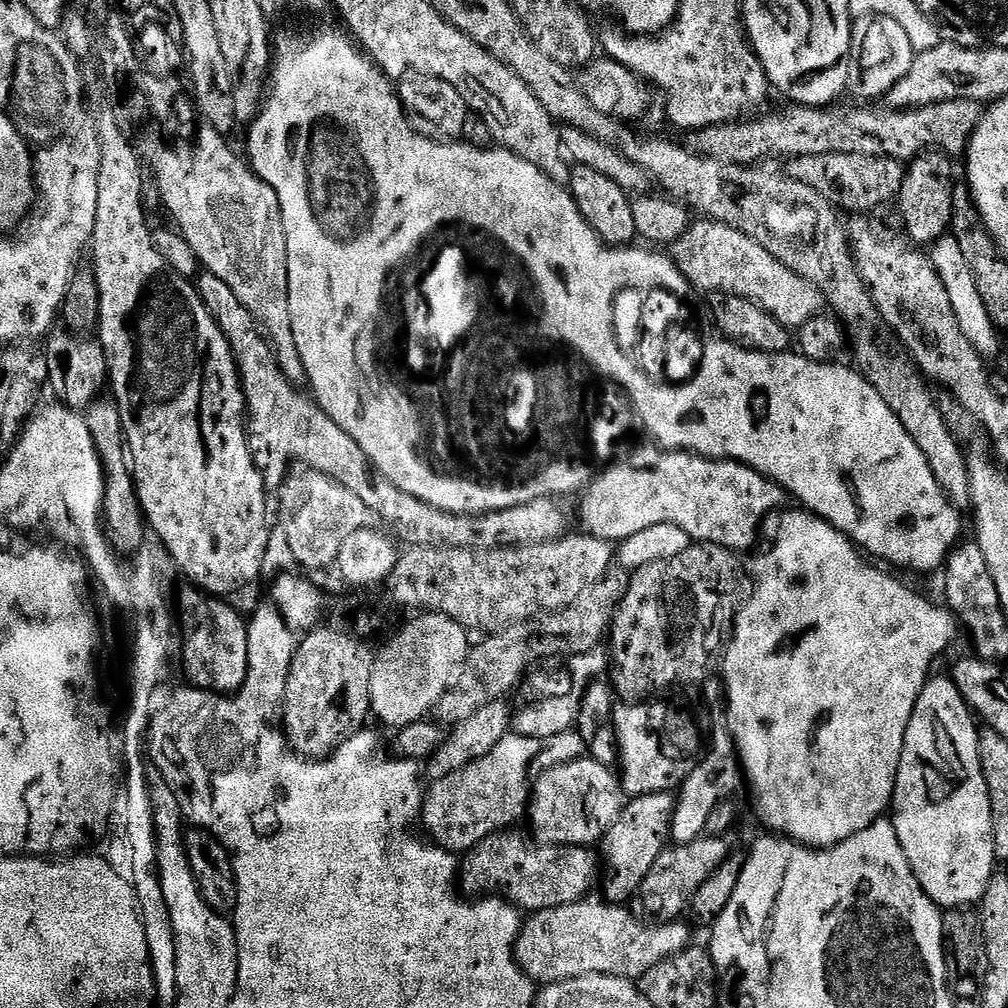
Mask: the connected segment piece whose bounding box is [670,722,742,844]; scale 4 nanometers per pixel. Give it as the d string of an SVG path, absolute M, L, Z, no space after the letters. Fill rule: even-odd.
M720 722L712 728L712 745L707 745L706 751L701 755L696 769L684 779L683 784L678 789L676 796L676 809L672 812L672 831L670 840L672 844L685 844L686 842L694 842L699 836L705 835L704 827L710 818L710 810L714 810L714 806L718 806L720 800L725 799L736 788L736 783L741 783L742 769L738 759L736 744L732 741L732 735L728 733L727 723Z

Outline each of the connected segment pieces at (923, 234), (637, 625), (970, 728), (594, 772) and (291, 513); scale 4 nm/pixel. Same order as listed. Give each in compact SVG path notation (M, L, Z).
M929 150L907 165L898 205L904 219L904 232L913 245L931 246L951 229L954 202L952 164L953 161L944 153Z
M692 542L688 549L665 560L653 559L631 573L628 589L612 613L610 627L610 683L617 697L640 702L675 684L699 685L713 671L712 659L721 655L726 637L742 603L740 568L731 548Z
M933 675L924 683L922 694L918 694L918 702L914 706L914 714L910 718L910 726L906 726L906 738L902 746L902 758L898 766L898 778L896 779L896 789L892 795L892 807L890 809L890 819L894 830L898 834L898 842L910 862L910 870L914 878L922 886L922 890L929 898L937 904L941 910L949 908L968 908L981 903L988 889L988 884L992 881L994 873L997 871L998 861L996 859L996 847L994 846L994 834L992 833L992 823L990 822L990 794L986 790L986 778L982 774L982 762L978 758L978 742L980 732L976 728L977 721L974 719L972 708L962 698L958 686L947 676Z
M591 758L571 760L565 764L546 770L535 777L532 795L526 809L527 819L532 819L535 839L542 844L562 844L565 846L592 846L603 840L604 835L614 826L622 811L622 784L617 773L609 765L599 764Z
M295 464L289 469L278 496L293 561L309 570L322 570L328 566L325 564L333 565L342 541L360 529L373 527L376 522L365 502L346 486L305 464Z

